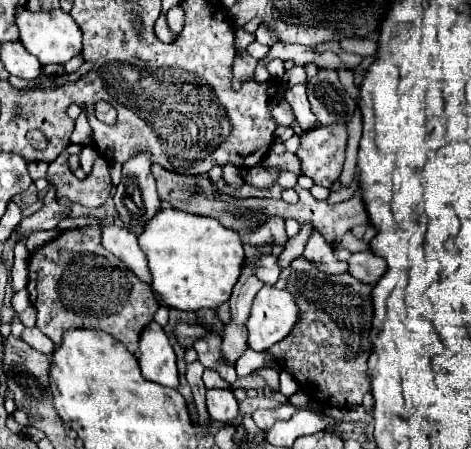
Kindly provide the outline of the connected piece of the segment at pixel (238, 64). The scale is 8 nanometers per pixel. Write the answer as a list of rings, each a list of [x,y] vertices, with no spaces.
[[[238,52],[236,62],[234,62],[234,88],[240,88],[240,84],[248,78],[254,76],[254,68],[256,68],[258,60],[254,60],[248,52]]]

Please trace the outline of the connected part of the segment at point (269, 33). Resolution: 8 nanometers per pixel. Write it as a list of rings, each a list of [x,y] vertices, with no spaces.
[[[260,24],[260,28],[256,30],[256,40],[258,40],[260,44],[266,44],[266,46],[274,46],[274,44],[282,42],[280,36],[278,36],[268,24]]]

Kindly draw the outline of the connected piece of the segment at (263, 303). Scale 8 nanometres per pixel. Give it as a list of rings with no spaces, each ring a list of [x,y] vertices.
[[[264,286],[252,302],[248,328],[248,346],[252,350],[268,350],[286,338],[300,318],[300,308],[288,290]]]

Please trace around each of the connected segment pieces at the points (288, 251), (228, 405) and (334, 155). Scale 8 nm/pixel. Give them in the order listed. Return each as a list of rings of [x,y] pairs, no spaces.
[[[306,222],[306,224],[300,226],[300,232],[288,240],[288,244],[286,244],[282,256],[278,258],[278,262],[280,262],[282,268],[290,266],[292,260],[296,260],[296,258],[302,256],[304,246],[306,246],[306,242],[308,242],[308,238],[310,238],[312,232],[314,232],[314,224],[312,224],[312,222]]]
[[[228,388],[208,390],[206,392],[206,410],[212,420],[224,422],[224,424],[238,418],[238,402],[236,402],[232,390],[228,390]]]
[[[330,124],[326,128],[318,126],[304,132],[296,152],[302,162],[302,172],[318,186],[330,188],[340,178],[346,140],[346,124]]]

